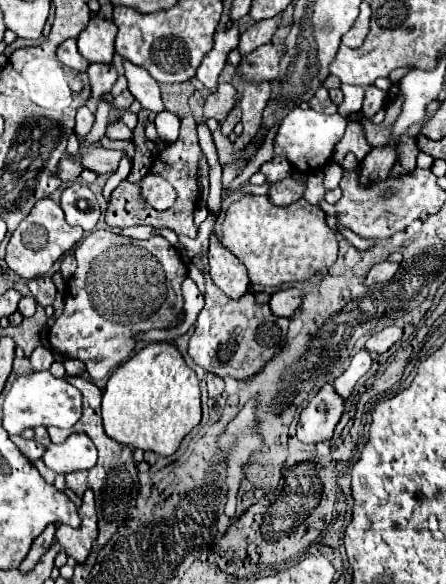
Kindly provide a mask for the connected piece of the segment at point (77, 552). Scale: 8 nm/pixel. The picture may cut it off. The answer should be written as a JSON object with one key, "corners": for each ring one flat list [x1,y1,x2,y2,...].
{"corners":[[90,490,84,492,84,496,82,496,80,518,82,518,82,528,76,530,70,526,60,526,56,530,56,538,68,556,72,556,78,564,84,564,92,550,92,544,96,542,96,536,98,536,94,494]]}

